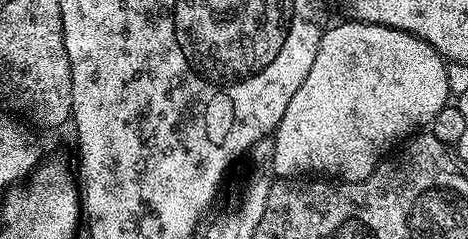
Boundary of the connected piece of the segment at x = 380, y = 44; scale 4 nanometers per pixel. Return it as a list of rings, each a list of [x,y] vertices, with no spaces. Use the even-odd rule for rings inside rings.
[[[354,19],[348,20],[348,22],[348,25],[333,26],[334,24],[332,24],[324,32],[317,51],[317,59],[313,59],[313,68],[310,69],[309,75],[305,75],[305,83],[301,83],[301,87],[297,87],[297,95],[293,95],[293,99],[289,99],[289,107],[285,107],[285,115],[273,134],[275,150],[270,167],[276,178],[299,179],[304,175],[322,175],[324,178],[338,179],[339,181],[369,179],[369,175],[373,175],[373,171],[378,167],[380,161],[392,152],[391,144],[394,141],[400,140],[399,142],[402,142],[404,139],[410,138],[416,130],[430,123],[437,115],[437,111],[441,111],[449,104],[449,98],[452,96],[447,78],[449,65],[433,46],[425,43],[420,37],[414,37],[412,33],[406,33],[400,29],[391,29],[387,25],[369,25],[365,21]]]

